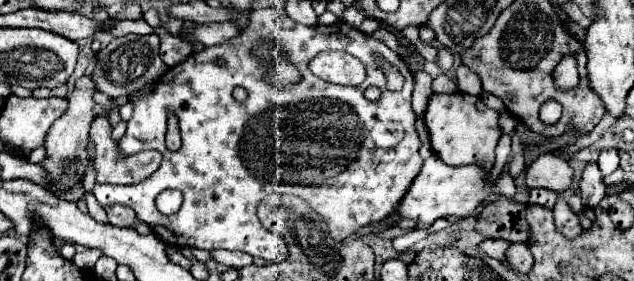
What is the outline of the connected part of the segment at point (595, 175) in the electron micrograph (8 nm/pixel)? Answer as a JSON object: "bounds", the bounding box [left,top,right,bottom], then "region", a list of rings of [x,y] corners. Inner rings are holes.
{"bounds":[580,163,606,209],"region":[[[588,163],[580,181],[582,205],[594,209],[602,201],[604,195],[606,195],[606,185],[602,183],[602,173],[596,163]]]}

